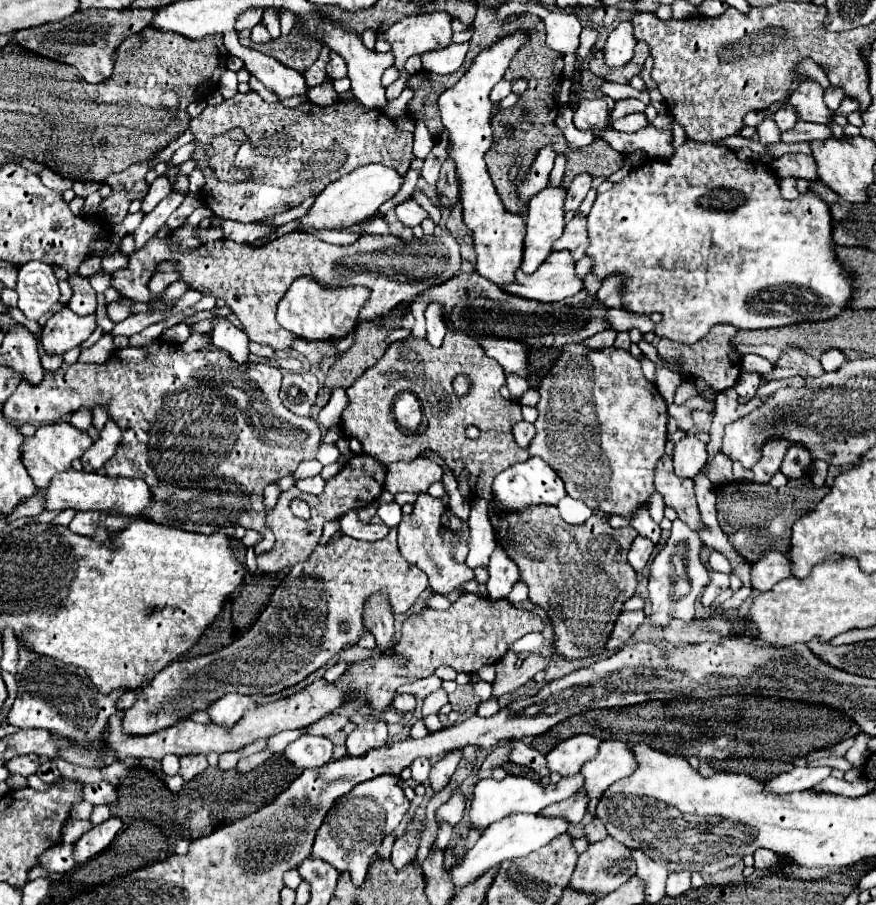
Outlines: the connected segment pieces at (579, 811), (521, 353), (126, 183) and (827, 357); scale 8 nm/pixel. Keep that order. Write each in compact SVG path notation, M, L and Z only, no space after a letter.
M584 791L572 795L570 799L562 801L562 803L552 803L550 807L542 809L540 815L550 815L550 817L562 817L570 823L580 823L584 813L586 813L586 805L588 805L588 795Z
M486 335L486 337L478 337L478 345L484 349L488 357L496 359L504 367L506 373L518 373L520 377L528 375L524 343L518 343L514 339L498 339L498 337Z
M136 163L136 165L130 165L126 171L122 173L114 173L106 179L106 183L112 187L112 189L124 189L134 197L138 197L140 193L146 193L148 191L148 185L144 181L144 175L148 173L148 165L146 163Z
M831 349L822 354L820 363L826 372L832 372L839 369L843 363L848 362L849 359L837 349Z

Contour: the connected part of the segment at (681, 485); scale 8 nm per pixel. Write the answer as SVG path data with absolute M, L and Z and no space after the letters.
M664 455L654 469L654 485L668 507L672 507L678 517L694 531L706 531L706 525L700 519L700 511L696 505L694 495L694 481L692 479L680 479L674 475L672 457Z

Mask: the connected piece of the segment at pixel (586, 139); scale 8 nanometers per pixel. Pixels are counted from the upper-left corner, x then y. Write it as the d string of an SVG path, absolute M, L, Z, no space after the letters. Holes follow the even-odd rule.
M562 107L558 111L558 117L556 117L556 125L560 127L560 131L564 133L566 141L568 141L568 147L570 149L578 149L588 146L594 141L592 131L578 131L574 125L572 125L572 115L566 115L570 111L566 111L566 107ZM570 121L570 123L566 123Z

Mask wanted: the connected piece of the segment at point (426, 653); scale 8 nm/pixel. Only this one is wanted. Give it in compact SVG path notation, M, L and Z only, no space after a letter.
M462 591L460 597L446 611L436 611L426 607L418 613L412 613L404 621L402 635L390 655L374 653L366 661L352 663L346 669L346 673L334 683L320 677L312 681L308 687L304 687L302 691L298 691L296 695L290 695L278 701L256 703L254 709L242 715L242 719L232 727L232 731L224 731L224 727L218 727L216 723L202 725L202 723L194 723L186 719L182 723L176 723L174 727L168 727L166 731L134 737L122 731L122 715L126 713L126 709L118 709L110 717L110 723L106 723L106 747L114 751L118 759L150 757L156 761L160 761L168 753L182 757L192 753L220 755L226 751L238 751L256 739L262 739L262 737L268 739L284 729L304 729L310 723L334 713L338 707L348 705L352 695L362 697L374 711L384 711L390 707L396 695L396 689L400 685L430 677L440 665L450 665L458 669L458 673L476 673L480 667L494 665L498 659L502 659L514 641L518 641L526 633L542 631L544 627L546 623L542 617L538 617L536 613L528 609L512 605L506 599L490 601L476 593Z

